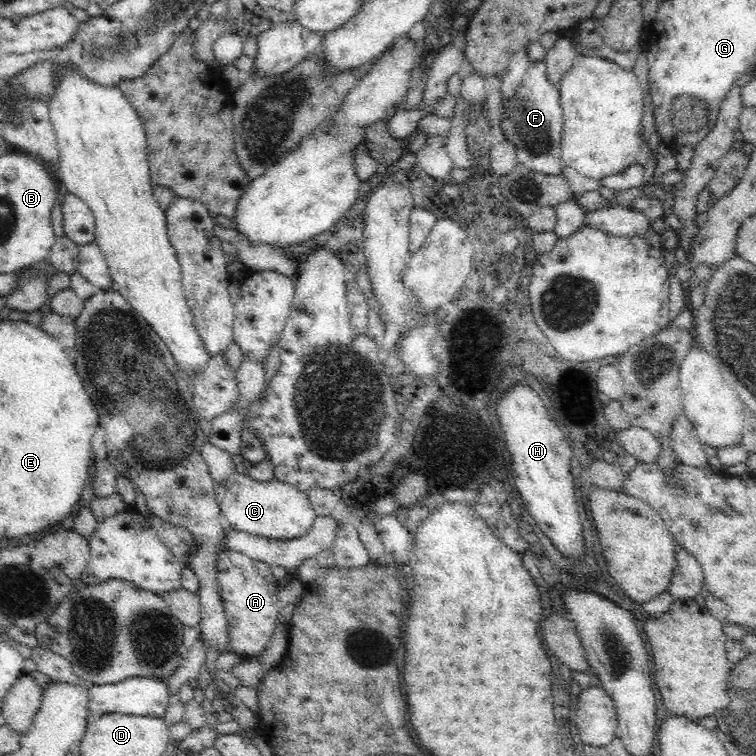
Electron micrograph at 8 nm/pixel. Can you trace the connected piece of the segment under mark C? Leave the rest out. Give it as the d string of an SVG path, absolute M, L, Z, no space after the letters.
M235 472L225 481L225 486L227 490L220 509L226 518L225 525L232 529L272 540L288 540L306 534L315 524L317 514L307 493L283 481L256 482L247 475Z

